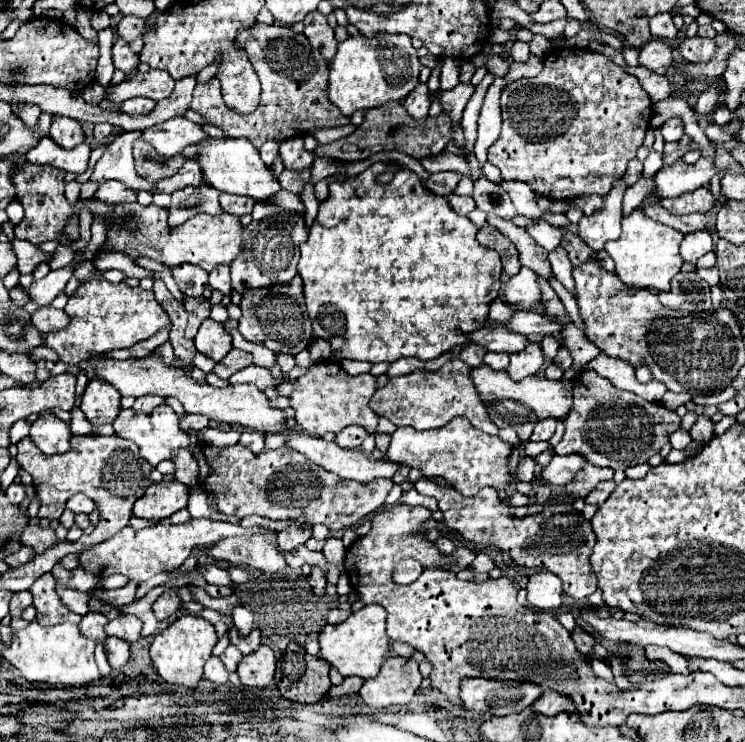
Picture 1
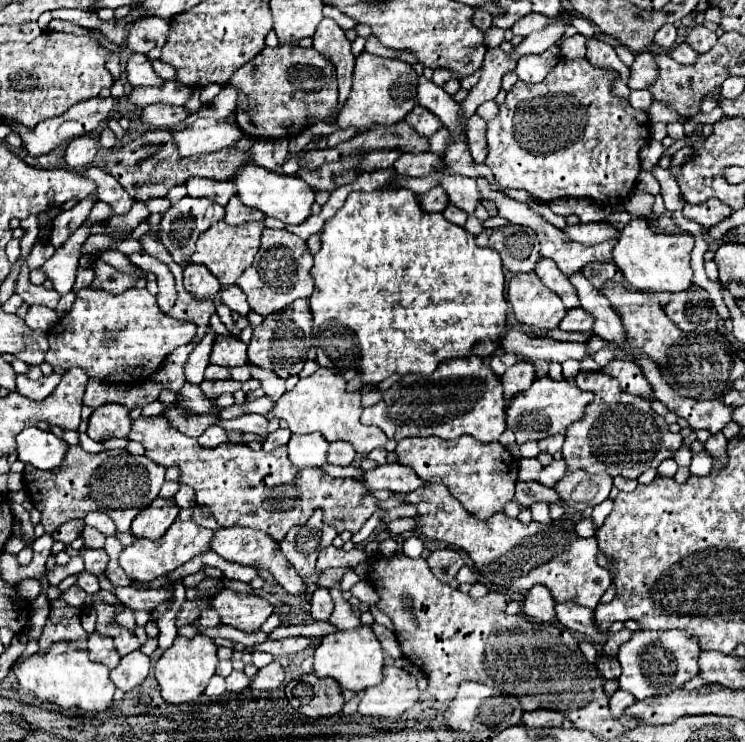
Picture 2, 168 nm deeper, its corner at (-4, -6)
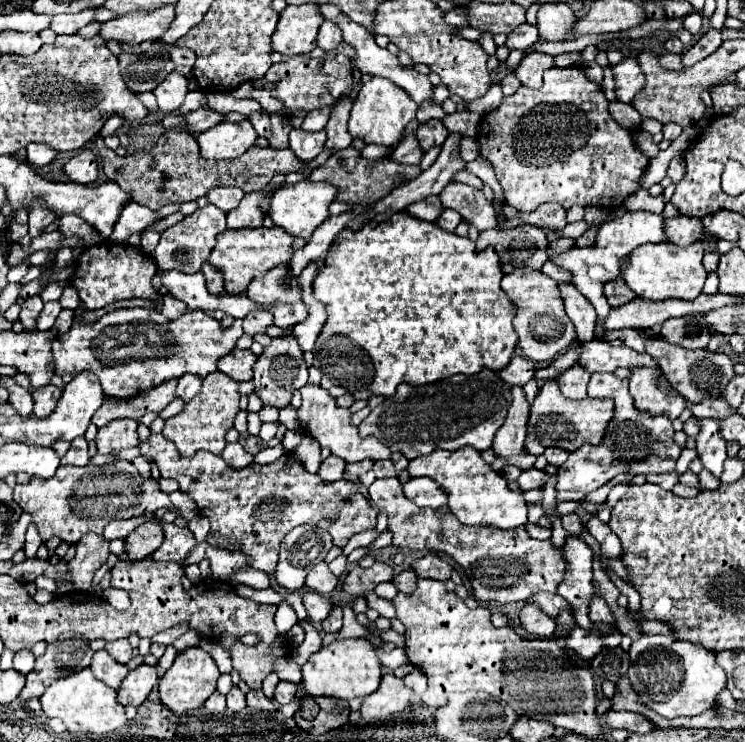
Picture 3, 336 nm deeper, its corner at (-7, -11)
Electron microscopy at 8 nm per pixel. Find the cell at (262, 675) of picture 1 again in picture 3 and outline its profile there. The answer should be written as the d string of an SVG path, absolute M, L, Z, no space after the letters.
M281 681L275 689L275 701L285 705L285 703L291 703L295 699L295 693L297 693L297 687L293 683L287 683L287 681Z

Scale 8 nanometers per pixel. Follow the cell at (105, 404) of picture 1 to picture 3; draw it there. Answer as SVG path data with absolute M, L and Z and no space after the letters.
M117 419L117 421L111 421L109 425L101 427L97 433L97 439L95 439L99 453L109 455L113 451L137 447L137 443L139 443L137 425L139 425L139 421L133 421L133 419Z

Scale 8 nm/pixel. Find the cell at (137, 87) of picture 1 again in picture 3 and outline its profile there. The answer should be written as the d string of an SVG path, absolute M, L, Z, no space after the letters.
M189 91L181 107L181 115L187 115L187 111L197 111L197 109L199 109L199 91Z

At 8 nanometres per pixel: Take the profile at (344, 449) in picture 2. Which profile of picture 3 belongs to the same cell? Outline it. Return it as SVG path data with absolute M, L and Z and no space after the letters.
M331 455L331 457L327 457L327 459L321 463L317 475L319 475L323 481L343 479L343 475L345 475L345 461L339 459L339 457L335 457L335 455Z

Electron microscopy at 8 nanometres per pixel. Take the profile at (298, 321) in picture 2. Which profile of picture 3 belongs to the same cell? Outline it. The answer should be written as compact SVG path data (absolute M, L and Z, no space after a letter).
M287 329L285 337L277 337L271 341L269 347L265 347L265 351L263 351L263 355L259 355L253 371L255 371L255 377L253 377L255 393L261 397L263 405L277 407L277 409L291 405L293 391L301 389L307 383L307 367L303 361L303 351L297 345L295 337L291 335L291 329Z

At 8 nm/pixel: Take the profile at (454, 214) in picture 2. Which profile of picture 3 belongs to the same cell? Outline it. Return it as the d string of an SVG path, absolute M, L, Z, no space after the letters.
M445 209L435 223L445 231L455 231L455 227L461 223L461 215L457 211L453 211L453 209Z

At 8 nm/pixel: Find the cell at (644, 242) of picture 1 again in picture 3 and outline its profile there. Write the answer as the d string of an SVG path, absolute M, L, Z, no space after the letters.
M661 243L661 245L643 245L641 249L635 249L623 265L621 277L625 279L627 287L635 291L639 297L651 299L651 301L665 301L665 299L685 299L693 301L697 295L701 295L707 271L703 269L703 243L691 243L687 247L679 247L673 243Z

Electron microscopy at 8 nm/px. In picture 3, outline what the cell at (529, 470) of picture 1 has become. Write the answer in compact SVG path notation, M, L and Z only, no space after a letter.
M513 387L513 405L503 427L497 431L493 439L495 455L503 457L507 465L515 465L519 469L529 469L535 463L533 455L527 455L523 445L527 437L527 419L529 419L529 405L525 401L525 393L521 387Z

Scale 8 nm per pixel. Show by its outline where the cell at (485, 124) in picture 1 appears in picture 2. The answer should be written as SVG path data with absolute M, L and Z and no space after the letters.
M492 100L492 102L484 102L478 110L476 110L486 122L490 122L490 120L494 120L496 116L498 116L498 104Z

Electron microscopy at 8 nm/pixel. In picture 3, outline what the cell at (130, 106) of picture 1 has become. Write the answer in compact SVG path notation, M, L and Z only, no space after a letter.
M197 109L197 111L191 111L187 115L183 115L187 119L187 131L191 133L201 133L201 131L207 131L209 127L215 127L219 123L223 123L225 115L215 111L215 109Z

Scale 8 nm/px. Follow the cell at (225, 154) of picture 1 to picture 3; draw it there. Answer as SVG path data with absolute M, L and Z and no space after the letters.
M301 181L295 185L285 185L271 195L271 207L267 215L273 219L277 227L285 229L289 235L311 239L313 231L329 217L329 205L335 201L335 197L337 197L337 187L331 183Z

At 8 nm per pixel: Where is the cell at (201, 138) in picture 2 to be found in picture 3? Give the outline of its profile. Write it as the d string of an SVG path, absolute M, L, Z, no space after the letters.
M225 121L209 131L199 133L199 147L205 159L235 159L255 145L257 137L259 135L249 121Z

